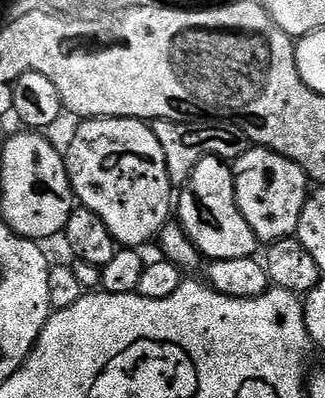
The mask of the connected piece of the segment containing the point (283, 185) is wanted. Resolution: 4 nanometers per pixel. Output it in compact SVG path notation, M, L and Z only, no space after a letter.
M257 145L233 160L232 166L236 201L240 205L240 213L244 213L244 221L252 225L252 233L256 233L259 241L266 245L278 239L291 238L300 225L300 213L304 213L308 194L308 180L302 167L267 147Z

